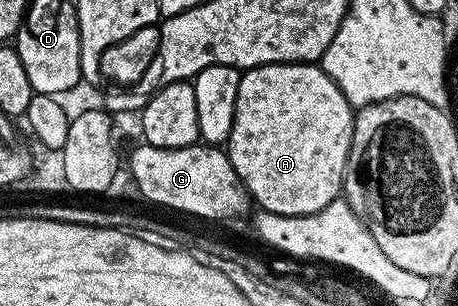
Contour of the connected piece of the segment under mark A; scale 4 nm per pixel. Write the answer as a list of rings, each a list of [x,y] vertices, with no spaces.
[[[296,63],[293,65],[259,65],[256,69],[248,69],[240,76],[237,87],[237,107],[233,111],[233,127],[225,146],[227,158],[231,160],[231,166],[237,171],[239,180],[247,187],[250,200],[259,204],[260,210],[285,215],[286,217],[300,217],[310,213],[320,213],[329,203],[333,203],[342,194],[343,176],[349,159],[349,147],[355,130],[355,113],[353,107],[341,95],[337,83],[329,79],[329,75],[323,73],[322,68],[315,63]]]

